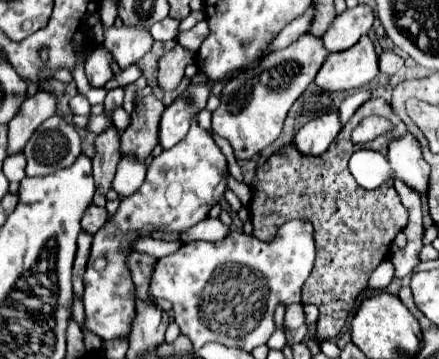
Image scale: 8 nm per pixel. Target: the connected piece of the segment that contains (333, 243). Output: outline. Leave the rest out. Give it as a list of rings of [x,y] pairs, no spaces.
[[[370,99],[364,103],[352,119],[340,129],[338,137],[332,141],[326,153],[312,157],[300,153],[292,143],[286,143],[270,155],[270,159],[258,167],[252,181],[252,225],[256,239],[272,239],[278,227],[290,219],[306,219],[314,227],[316,241],[316,261],[314,269],[304,283],[302,303],[314,303],[320,309],[316,341],[322,343],[340,333],[346,323],[348,313],[354,307],[354,299],[368,285],[370,273],[390,255],[390,243],[408,223],[406,207],[402,205],[393,181],[388,180],[382,187],[368,191],[362,189],[348,171],[348,159],[354,151],[360,149],[358,143],[352,143],[350,135],[356,125],[368,117],[380,115],[394,123],[394,135],[406,131],[404,123],[392,113],[390,105],[382,99]]]

